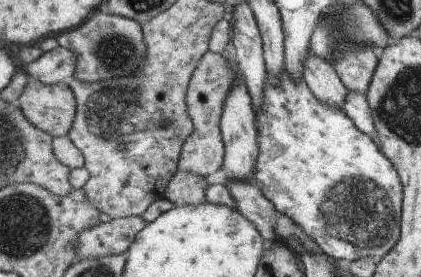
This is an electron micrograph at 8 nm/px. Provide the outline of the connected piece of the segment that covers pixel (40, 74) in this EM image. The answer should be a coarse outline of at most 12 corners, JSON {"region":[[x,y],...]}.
{"region":[[58,44],[25,63],[31,79],[53,85],[74,79],[75,51]]}

